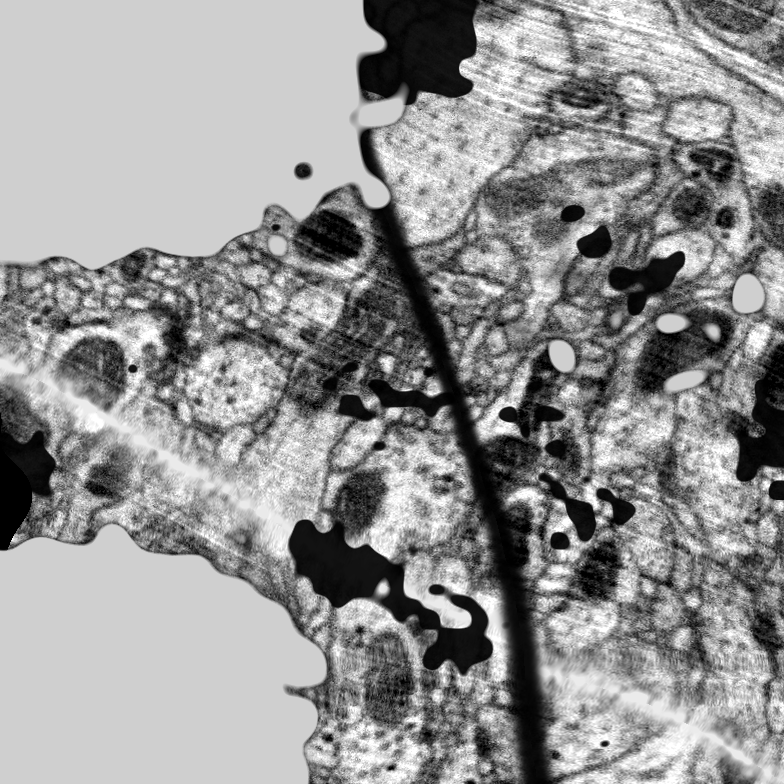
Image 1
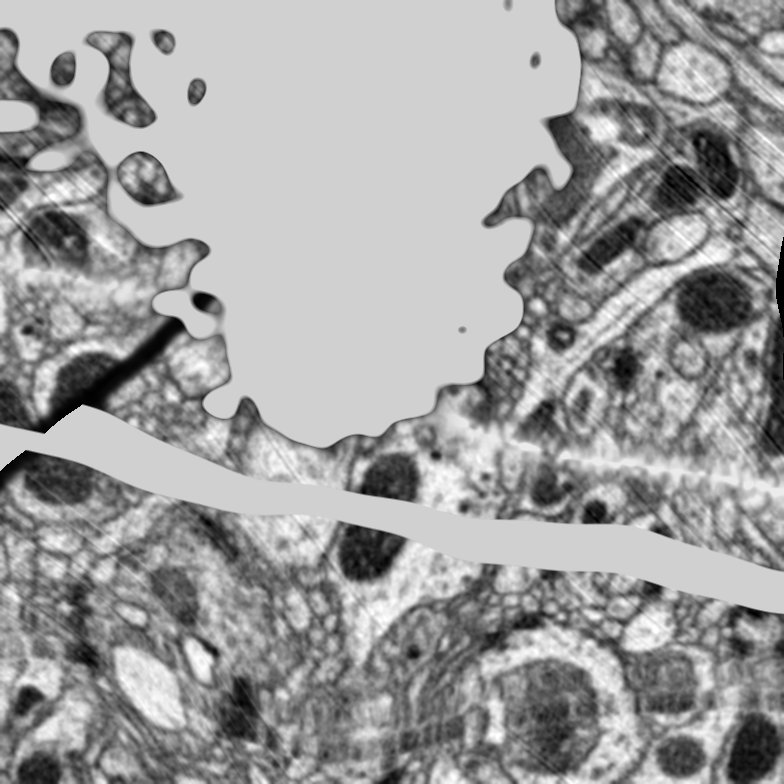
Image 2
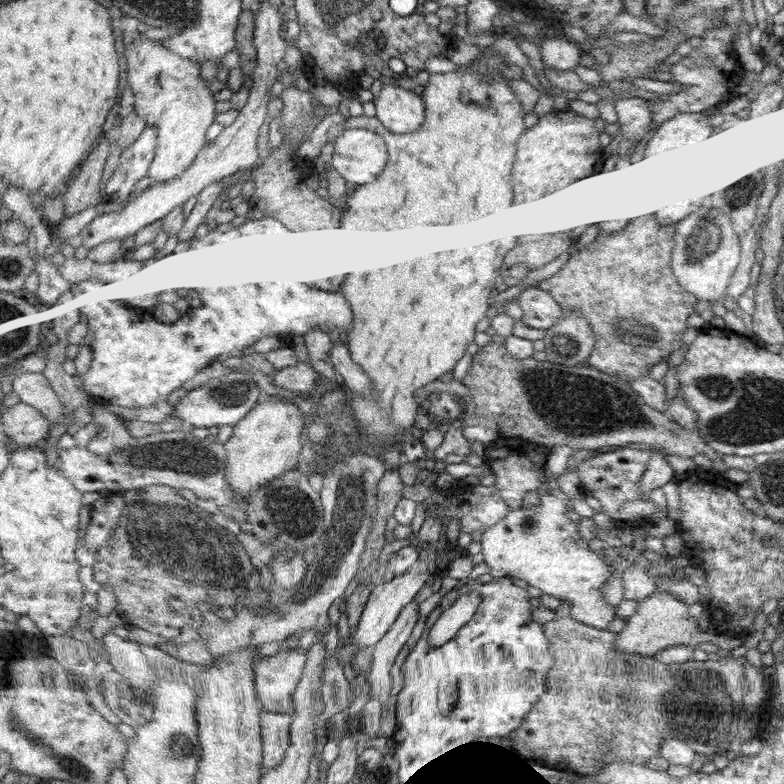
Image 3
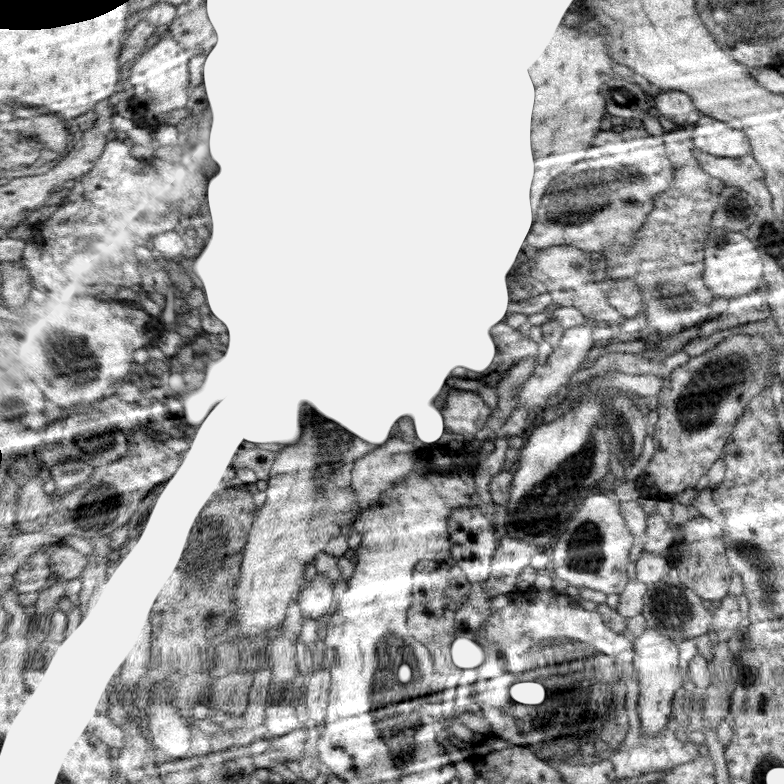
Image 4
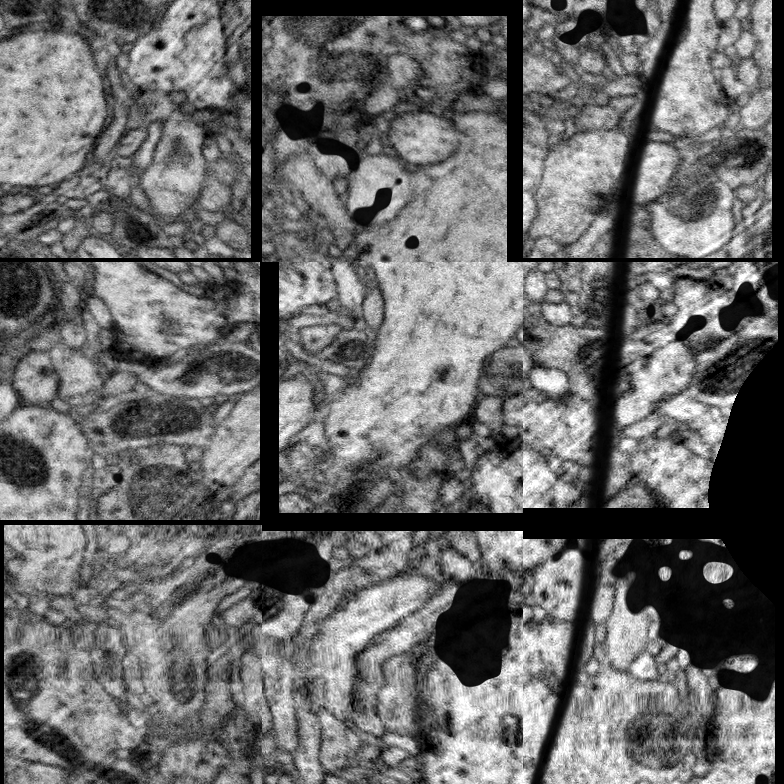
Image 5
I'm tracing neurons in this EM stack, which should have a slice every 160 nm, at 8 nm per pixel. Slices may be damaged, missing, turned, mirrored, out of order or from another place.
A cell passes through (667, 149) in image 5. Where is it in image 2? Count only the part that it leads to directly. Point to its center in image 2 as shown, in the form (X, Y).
(691, 73)

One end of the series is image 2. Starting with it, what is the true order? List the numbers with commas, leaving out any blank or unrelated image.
2, 1, 4, 3, 5

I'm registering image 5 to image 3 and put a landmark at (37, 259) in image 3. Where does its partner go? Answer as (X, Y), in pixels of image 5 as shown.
(40, 222)

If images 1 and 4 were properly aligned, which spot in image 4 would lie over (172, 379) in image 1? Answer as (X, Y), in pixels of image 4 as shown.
(152, 372)

